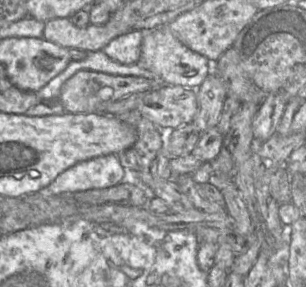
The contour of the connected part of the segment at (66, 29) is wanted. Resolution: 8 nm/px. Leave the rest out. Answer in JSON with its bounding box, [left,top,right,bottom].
[43,18,132,53]

